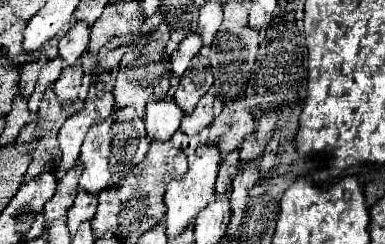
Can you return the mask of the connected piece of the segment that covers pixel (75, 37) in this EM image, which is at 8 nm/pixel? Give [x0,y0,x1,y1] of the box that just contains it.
[59,20,91,66]

